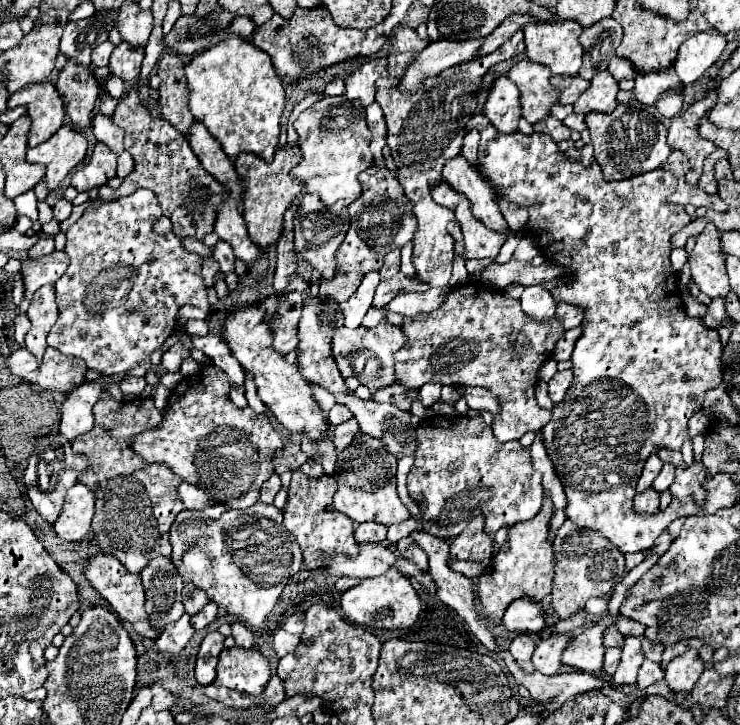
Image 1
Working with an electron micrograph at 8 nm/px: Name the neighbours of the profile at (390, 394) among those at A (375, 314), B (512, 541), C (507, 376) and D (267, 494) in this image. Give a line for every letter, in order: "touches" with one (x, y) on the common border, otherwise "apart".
A: apart
B: apart
C: touches (406, 386)
D: apart

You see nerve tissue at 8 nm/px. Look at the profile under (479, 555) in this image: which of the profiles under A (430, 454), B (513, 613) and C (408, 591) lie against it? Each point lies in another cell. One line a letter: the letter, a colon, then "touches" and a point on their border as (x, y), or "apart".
A: touches (470, 522)
B: apart
C: apart

